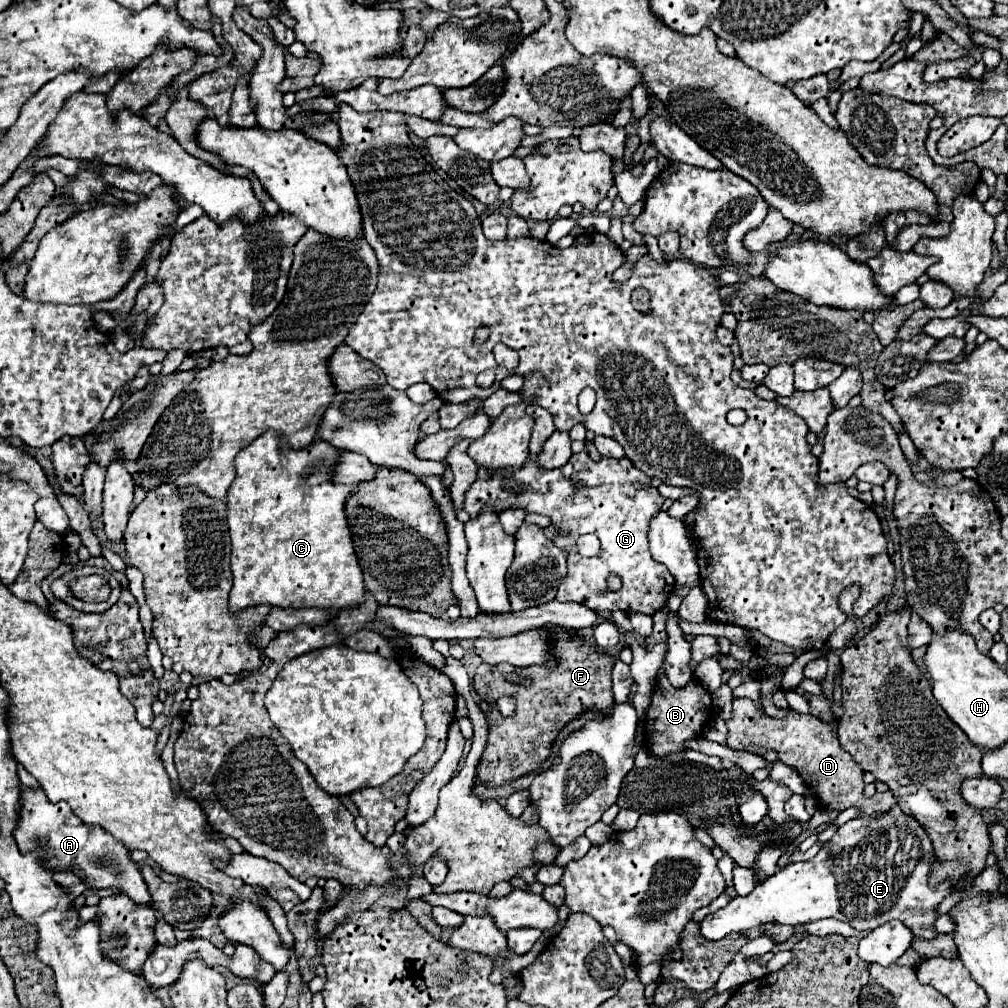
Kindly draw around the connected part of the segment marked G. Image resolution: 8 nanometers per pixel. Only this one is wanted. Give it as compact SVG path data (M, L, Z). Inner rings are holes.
M587 452L573 454L565 466L555 470L543 470L534 458L516 471L507 468L488 474L483 466L479 466L475 481L465 492L463 510L467 510L471 518L477 516L485 504L491 504L497 512L517 506L525 512L547 514L561 530L559 538L553 542L569 552L569 574L561 582L557 600L573 600L591 610L623 610L653 616L667 604L667 598L675 588L673 576L663 564L657 564L651 558L647 544L649 520L659 512L665 498L655 488L635 488L635 482L645 484L649 478L639 468L633 468L627 458L603 458L601 462L593 462ZM589 532L599 536L601 550L593 558L583 558L575 550L573 540ZM609 574L617 574L623 582L617 592L607 588Z

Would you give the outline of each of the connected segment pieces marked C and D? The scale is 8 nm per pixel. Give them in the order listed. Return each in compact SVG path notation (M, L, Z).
M275 430L261 434L261 446L243 448L237 458L237 478L227 492L227 522L231 534L233 588L229 608L239 612L249 604L293 606L293 608L349 608L365 600L363 572L353 550L353 536L345 516L347 498L355 490L333 484L335 460L341 450L315 438L307 448L293 450L285 436Z
M733 700L733 718L727 720L729 728L729 748L733 750L777 750L779 758L783 764L793 766L805 784L811 786L813 794L819 798L819 804L825 806L827 810L837 810L843 812L847 808L859 808L859 816L883 816L889 812L897 802L893 792L889 790L887 794L875 794L873 798L867 798L863 794L863 770L859 764L851 758L849 752L845 752L837 740L837 722L835 724L825 724L819 718L813 718L811 714L799 714L799 712L789 712L785 718L773 720L771 716L763 714L753 700Z

